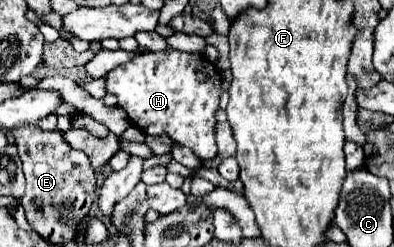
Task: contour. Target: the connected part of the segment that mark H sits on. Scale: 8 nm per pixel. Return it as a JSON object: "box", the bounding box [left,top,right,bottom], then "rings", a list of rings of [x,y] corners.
{"box":[106,50,220,162],"rings":[[[178,50],[146,52],[106,74],[106,92],[118,98],[118,106],[134,126],[144,134],[168,134],[174,142],[188,146],[202,162],[216,158],[214,112],[218,110],[220,86],[218,68],[206,56]]]}

